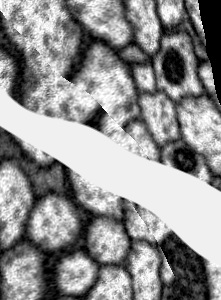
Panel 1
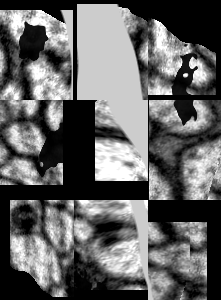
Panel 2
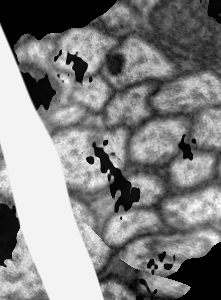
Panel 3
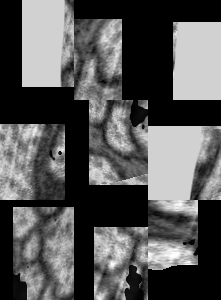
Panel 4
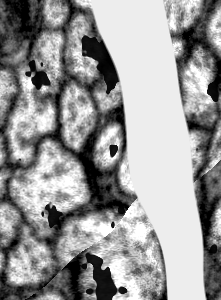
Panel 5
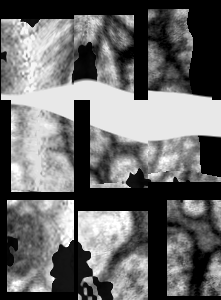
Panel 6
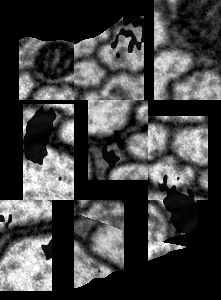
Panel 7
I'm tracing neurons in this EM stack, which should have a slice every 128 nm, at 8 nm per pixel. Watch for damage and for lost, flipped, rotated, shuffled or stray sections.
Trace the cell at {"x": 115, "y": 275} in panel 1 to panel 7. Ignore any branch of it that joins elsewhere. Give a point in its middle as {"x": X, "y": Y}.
{"x": 200, "y": 146}

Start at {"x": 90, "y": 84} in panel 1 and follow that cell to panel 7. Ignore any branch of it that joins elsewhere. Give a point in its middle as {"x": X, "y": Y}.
{"x": 100, "y": 109}

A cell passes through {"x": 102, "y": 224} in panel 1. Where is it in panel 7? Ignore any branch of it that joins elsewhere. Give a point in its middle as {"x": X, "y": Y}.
{"x": 148, "y": 143}

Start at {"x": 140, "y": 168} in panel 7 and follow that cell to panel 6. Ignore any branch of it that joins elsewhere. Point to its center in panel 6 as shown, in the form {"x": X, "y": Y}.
{"x": 193, "y": 204}

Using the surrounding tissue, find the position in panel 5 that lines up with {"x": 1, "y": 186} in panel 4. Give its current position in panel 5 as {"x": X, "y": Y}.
{"x": 142, "y": 273}

